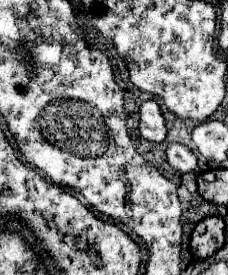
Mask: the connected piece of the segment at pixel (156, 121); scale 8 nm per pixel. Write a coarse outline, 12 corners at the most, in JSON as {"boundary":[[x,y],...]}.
{"boundary":[[154,100],[140,106],[140,136],[164,142],[166,124]]}

